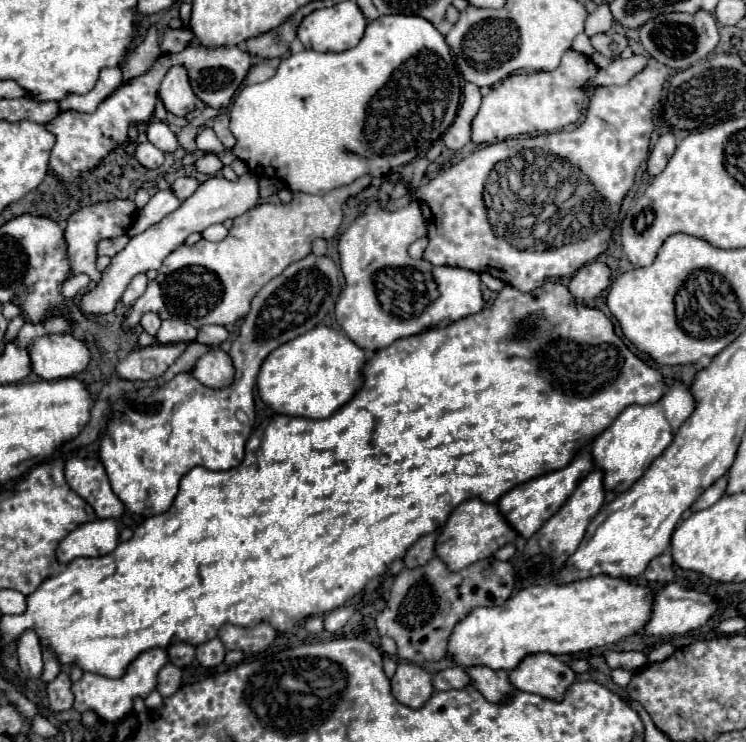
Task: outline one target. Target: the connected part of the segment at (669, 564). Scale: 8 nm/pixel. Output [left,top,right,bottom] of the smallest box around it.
[644,556,674,584]

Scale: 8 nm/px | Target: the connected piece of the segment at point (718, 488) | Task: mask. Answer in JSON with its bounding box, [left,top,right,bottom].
[692,476,728,510]

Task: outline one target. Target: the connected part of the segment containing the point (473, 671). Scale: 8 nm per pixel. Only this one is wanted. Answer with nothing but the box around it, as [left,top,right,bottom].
[466,666,514,704]

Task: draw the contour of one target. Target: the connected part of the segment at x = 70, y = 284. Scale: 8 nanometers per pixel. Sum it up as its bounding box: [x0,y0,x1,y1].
[62,274,90,300]

